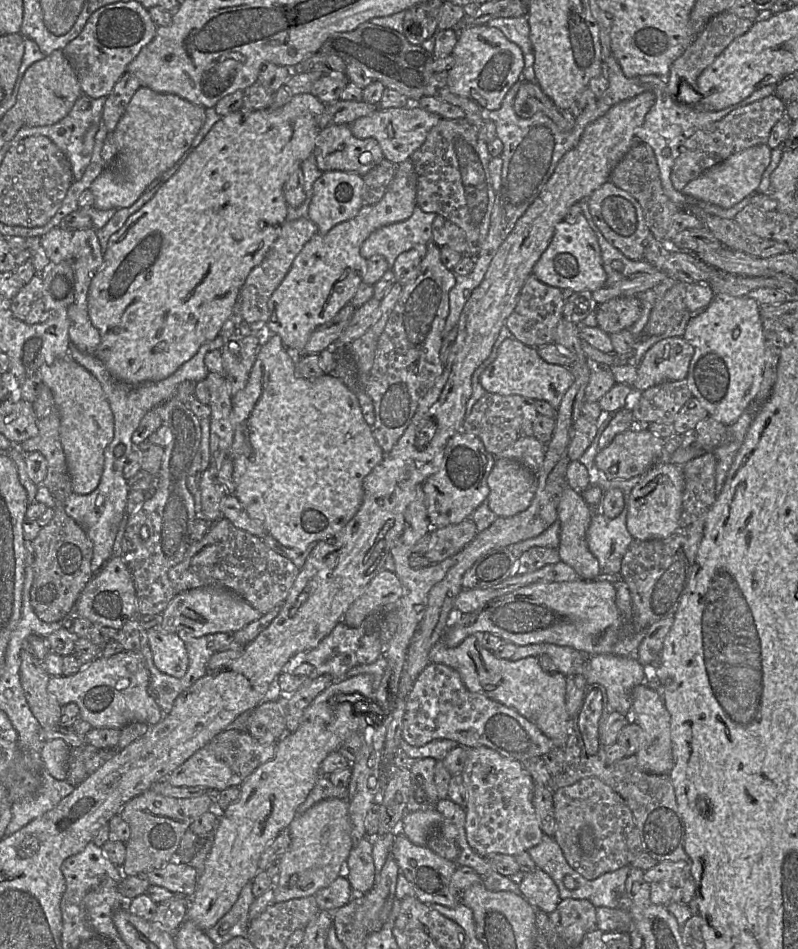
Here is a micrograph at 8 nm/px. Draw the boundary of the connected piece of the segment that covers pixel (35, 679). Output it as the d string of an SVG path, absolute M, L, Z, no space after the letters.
M23 648L20 652L20 683L29 708L41 729L60 727L61 706L47 691L50 677L42 662Z

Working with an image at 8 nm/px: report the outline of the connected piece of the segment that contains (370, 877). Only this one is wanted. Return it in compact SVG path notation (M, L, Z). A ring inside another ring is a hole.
M364 837L353 846L344 875L354 894L364 894L372 889L376 881L372 838Z

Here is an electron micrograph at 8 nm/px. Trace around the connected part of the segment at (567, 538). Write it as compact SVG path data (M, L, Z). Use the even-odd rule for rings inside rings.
M567 486L558 504L558 521L560 524L559 546L557 548L560 559L572 567L580 579L584 581L596 580L601 573L598 559L590 552L586 532L593 516L593 510L586 504L581 493Z

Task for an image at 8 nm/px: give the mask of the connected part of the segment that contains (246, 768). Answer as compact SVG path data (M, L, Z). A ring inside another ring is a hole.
M228 728L196 751L164 780L175 787L201 787L217 791L239 787L260 765L273 757L276 745L277 743L261 743L246 730Z

